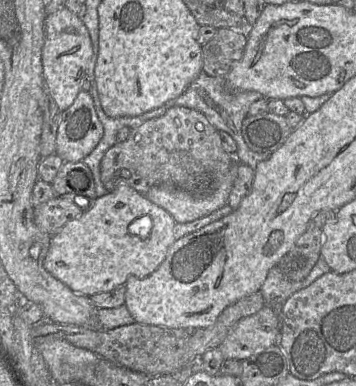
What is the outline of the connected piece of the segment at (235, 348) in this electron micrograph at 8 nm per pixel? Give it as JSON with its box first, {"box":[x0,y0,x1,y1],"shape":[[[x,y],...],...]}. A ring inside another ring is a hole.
{"box":[219,306,280,361],"shape":[[[264,306],[257,313],[240,319],[219,348],[225,359],[243,361],[258,351],[276,345],[279,340],[280,316]]]}

